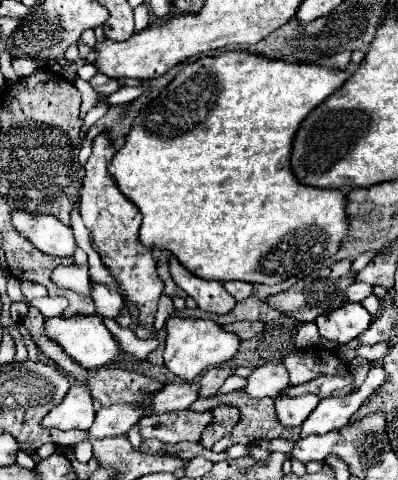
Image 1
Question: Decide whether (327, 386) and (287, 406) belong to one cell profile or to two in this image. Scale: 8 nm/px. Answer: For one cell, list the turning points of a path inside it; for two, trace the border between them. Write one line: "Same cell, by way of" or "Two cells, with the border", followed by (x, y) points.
Two cells, with the border (281, 396), (295, 397), (300, 395), (314, 394), (318, 397), (321, 397), (321, 399)

